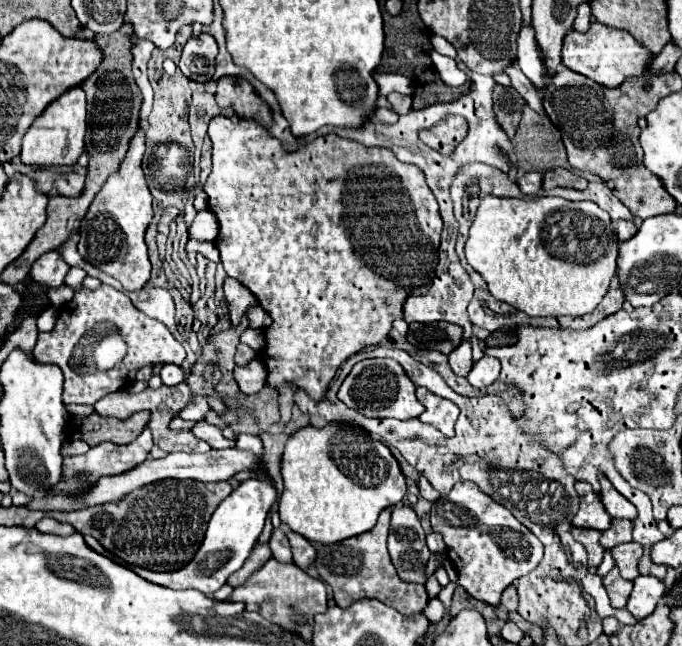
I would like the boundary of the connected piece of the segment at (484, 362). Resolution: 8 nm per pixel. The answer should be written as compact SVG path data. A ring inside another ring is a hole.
M483 355L471 369L471 373L467 375L469 383L477 389L485 389L489 385L493 385L497 379L499 379L499 371L501 371L501 365L495 357L489 357L489 355Z

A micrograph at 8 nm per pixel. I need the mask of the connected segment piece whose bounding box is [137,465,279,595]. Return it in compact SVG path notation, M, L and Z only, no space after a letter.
M255 467L251 469L251 473L255 477L239 483L239 487L225 499L219 503L219 507L215 509L213 517L211 517L211 525L209 531L205 533L203 545L199 547L195 559L179 569L179 571L171 571L171 573L157 573L157 571L149 571L149 569L137 569L137 573L157 585L163 587L171 587L171 589L197 589L205 595L213 595L231 573L235 573L237 569L241 569L241 565L245 563L245 559L249 557L251 549L257 543L257 537L263 531L267 513L271 509L271 505L277 501L279 493L277 487L273 483L273 479L267 475L265 467Z

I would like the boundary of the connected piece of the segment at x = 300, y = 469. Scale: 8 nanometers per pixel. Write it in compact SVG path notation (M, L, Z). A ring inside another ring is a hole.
M307 425L297 429L285 445L281 473L285 483L285 489L279 497L281 521L287 523L291 531L317 543L337 543L373 529L379 513L401 503L407 493L405 477L391 449L381 441L373 441L357 425L327 425L323 429Z

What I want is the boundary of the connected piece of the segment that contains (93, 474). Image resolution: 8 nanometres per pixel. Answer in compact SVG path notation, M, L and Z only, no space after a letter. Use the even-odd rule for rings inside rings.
M145 429L133 443L129 445L115 445L115 443L99 443L97 447L91 447L85 455L73 455L73 457L65 457L63 461L63 473L65 473L65 479L59 481L55 487L53 487L53 493L79 493L83 489L89 487L89 483L97 481L101 475L119 475L119 473L125 473L129 469L133 469L135 465L143 463L149 455L153 447L153 437L151 437L151 431Z

